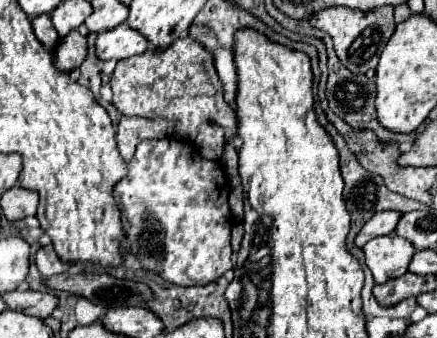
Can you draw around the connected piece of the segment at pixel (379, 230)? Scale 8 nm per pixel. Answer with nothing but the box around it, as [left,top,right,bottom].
[354,211,400,247]

